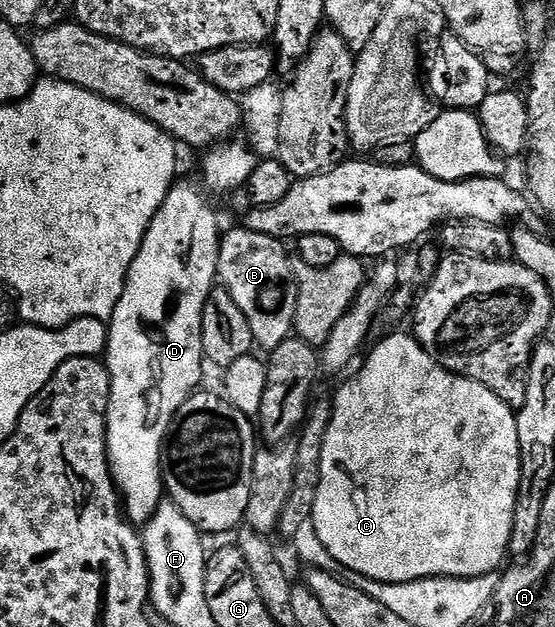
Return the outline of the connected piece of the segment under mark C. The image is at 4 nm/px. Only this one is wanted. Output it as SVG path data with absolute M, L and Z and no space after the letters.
M393 334L390 338L383 339L370 352L361 371L354 378L347 379L338 388L337 395L332 395L333 415L327 428L327 436L323 440L319 488L311 519L315 532L319 532L319 540L323 540L327 552L331 552L331 556L335 556L339 564L376 582L410 582L420 578L474 578L500 571L501 561L509 554L511 524L515 520L515 500L521 479L516 413L506 402L499 400L499 396L491 392L491 388L445 370L417 343L416 338L405 334Z

